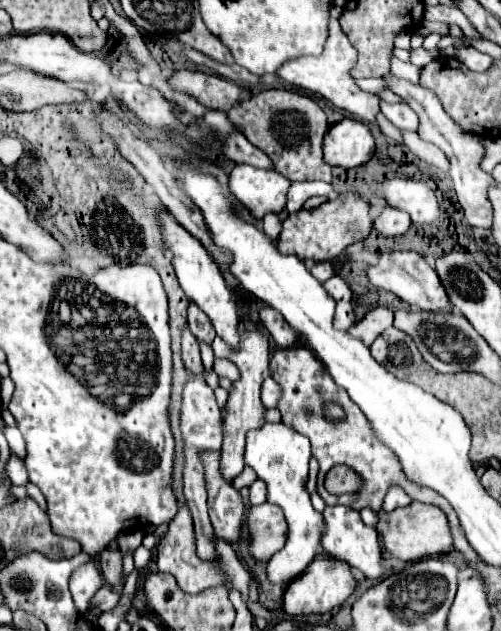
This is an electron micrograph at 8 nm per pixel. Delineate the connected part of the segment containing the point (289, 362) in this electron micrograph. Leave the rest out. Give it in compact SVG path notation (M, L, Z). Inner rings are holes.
M305 347L279 349L279 351L273 353L269 369L271 369L271 377L281 387L281 401L277 403L277 409L281 411L281 423L297 429L299 433L303 433L311 441L313 457L319 461L319 495L325 499L327 505L343 503L343 505L349 505L357 511L361 511L363 507L379 511L381 503L383 503L383 497L389 491L389 487L397 485L413 501L433 503L433 505L441 507L445 511L445 515L449 517L449 525L451 525L451 533L453 533L453 547L457 551L461 551L469 561L475 561L473 549L469 547L463 531L459 531L459 521L457 521L457 515L453 513L453 507L439 493L435 493L433 489L423 489L415 483L409 483L409 479L401 471L399 459L383 443L379 443L375 439L367 417L361 413L361 409L357 405L353 405L353 401L349 399L345 389L335 385L335 381L329 377L329 373L325 373L325 367L321 367L321 361L311 351L307 351ZM323 401L335 401L335 403L343 405L343 409L347 413L347 419L341 425L329 425L321 415ZM335 465L347 465L349 469L353 469L361 477L359 491L343 493L343 495L331 495L331 493L325 491L325 487L323 487L325 473Z

